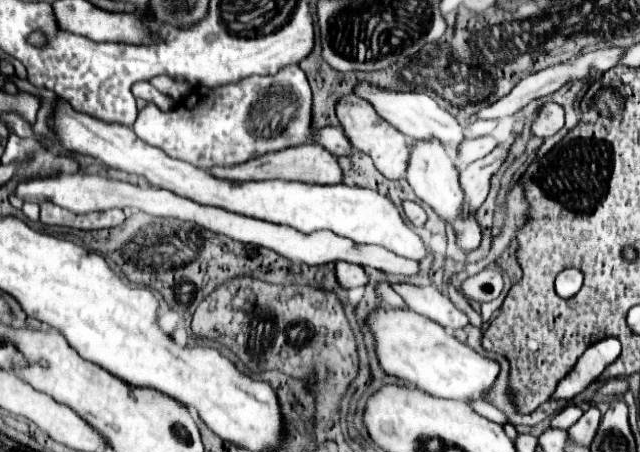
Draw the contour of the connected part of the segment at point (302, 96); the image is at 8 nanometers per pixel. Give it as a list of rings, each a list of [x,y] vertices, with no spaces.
[[[289,65],[277,75],[253,75],[237,85],[217,89],[195,87],[187,99],[169,113],[147,103],[145,109],[139,111],[133,129],[143,141],[163,149],[169,157],[201,169],[245,163],[253,157],[301,143],[319,143],[339,157],[351,157],[355,153],[355,147],[341,129],[325,127],[311,133],[309,121],[311,87],[299,65]]]

